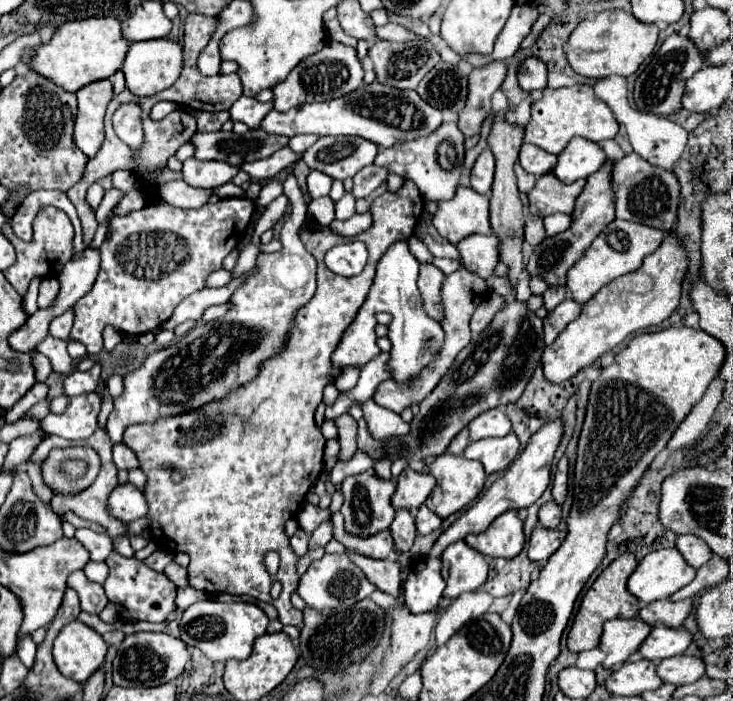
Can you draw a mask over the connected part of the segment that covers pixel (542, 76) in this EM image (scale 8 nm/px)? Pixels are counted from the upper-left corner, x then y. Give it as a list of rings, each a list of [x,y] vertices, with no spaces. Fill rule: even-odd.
[[[529,57],[519,65],[519,85],[525,91],[547,87],[547,67],[537,57]]]

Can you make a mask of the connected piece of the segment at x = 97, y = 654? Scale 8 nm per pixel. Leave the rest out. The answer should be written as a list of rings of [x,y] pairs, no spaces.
[[[71,621],[65,625],[53,643],[53,657],[65,677],[85,683],[105,661],[107,643],[89,625]]]

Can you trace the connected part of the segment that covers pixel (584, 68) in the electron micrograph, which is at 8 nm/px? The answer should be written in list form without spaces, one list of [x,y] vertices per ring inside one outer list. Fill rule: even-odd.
[[[621,9],[597,13],[591,19],[581,21],[569,37],[567,43],[567,63],[575,73],[591,79],[601,79],[607,75],[633,75],[639,65],[653,53],[657,43],[659,27],[637,21],[631,13]]]

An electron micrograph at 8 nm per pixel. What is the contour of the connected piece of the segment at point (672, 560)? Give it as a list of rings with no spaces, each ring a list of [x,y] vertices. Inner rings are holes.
[[[659,549],[643,557],[637,569],[627,581],[627,589],[637,597],[639,605],[649,605],[659,599],[667,599],[689,581],[693,581],[695,569],[691,569],[683,555],[673,549]]]

